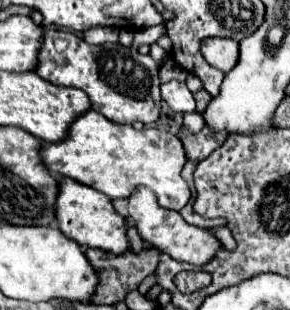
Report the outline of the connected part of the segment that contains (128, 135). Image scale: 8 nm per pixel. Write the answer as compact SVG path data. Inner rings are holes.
M88 110L74 120L66 140L60 144L44 142L40 154L52 176L72 178L84 186L104 192L110 200L128 198L138 186L148 186L156 192L160 206L178 212L192 196L186 180L182 178L186 154L178 136L156 128L134 130L132 126L114 124L94 110Z

